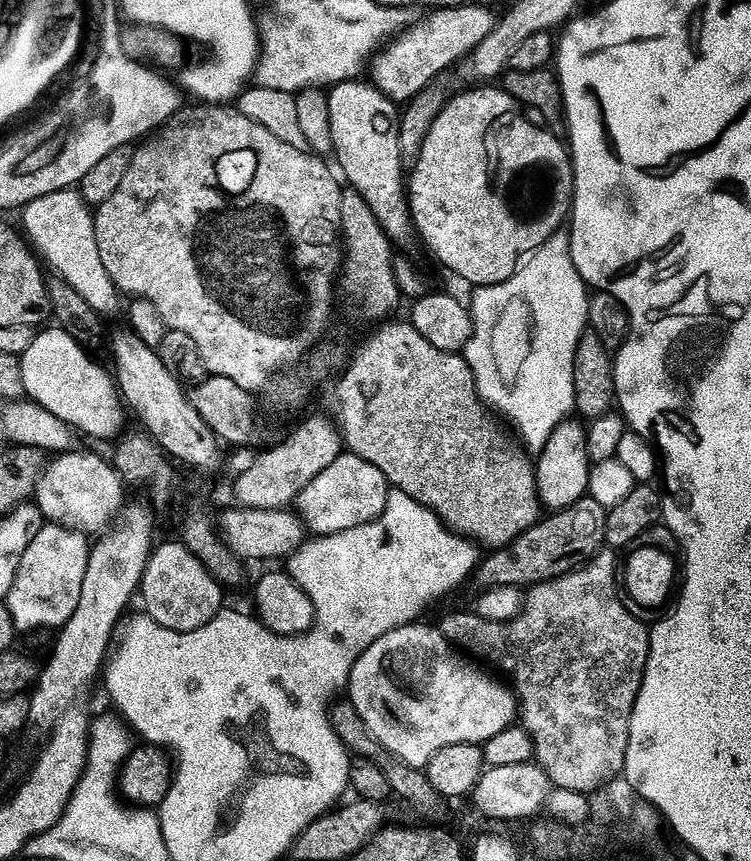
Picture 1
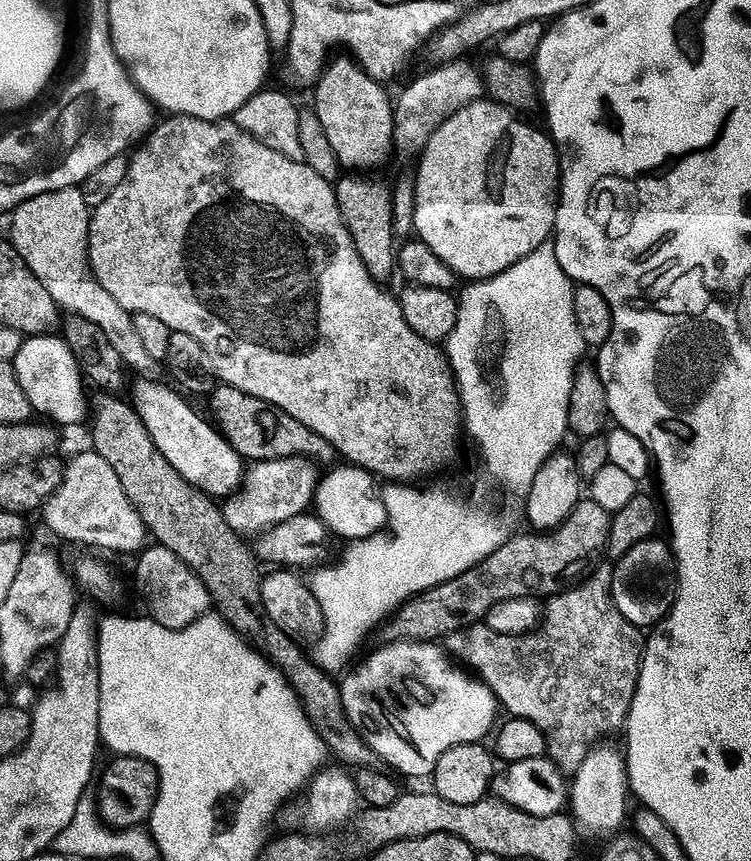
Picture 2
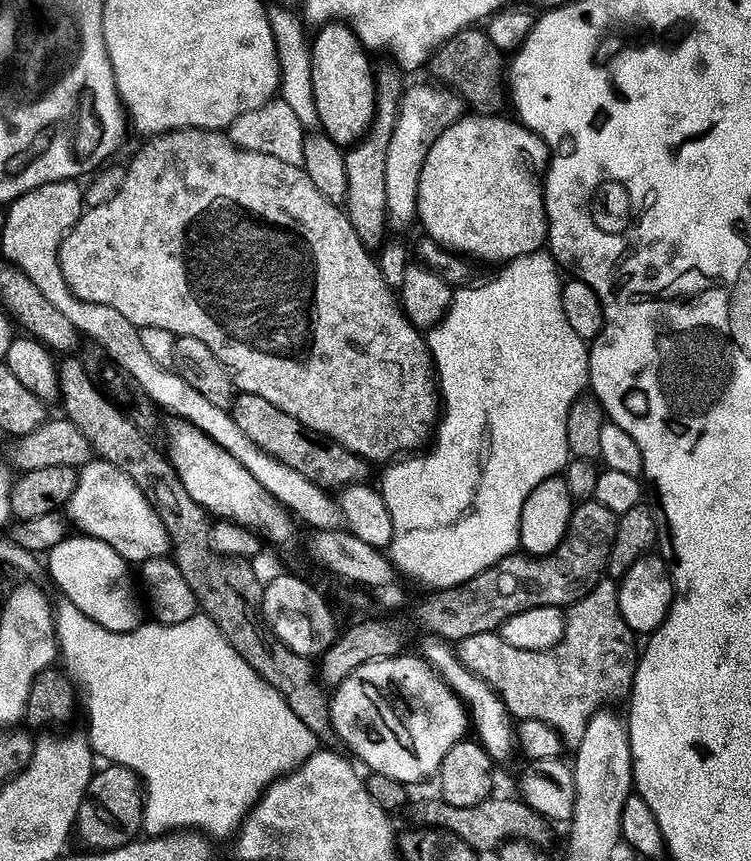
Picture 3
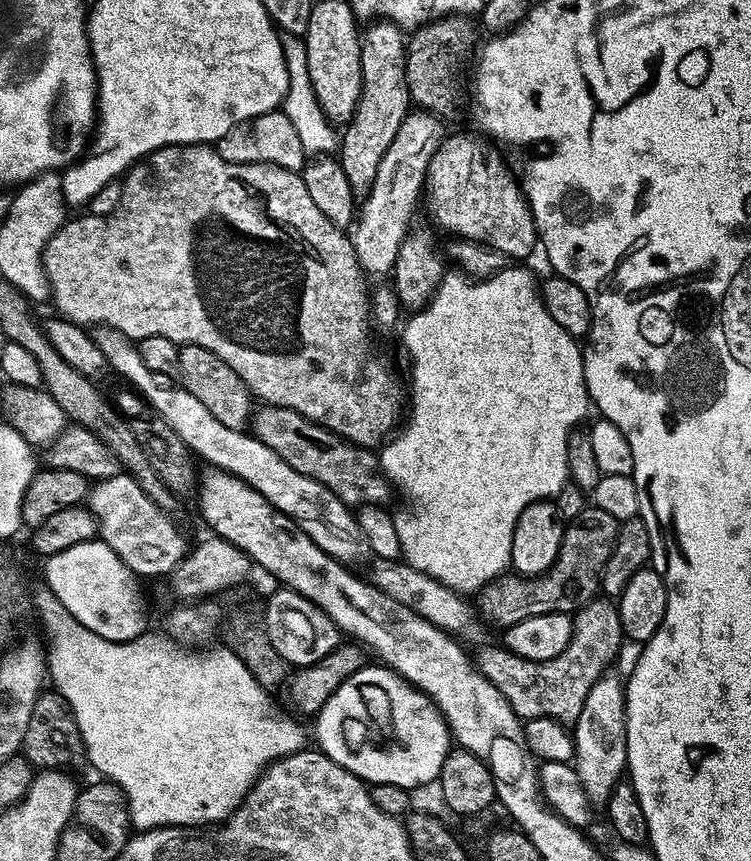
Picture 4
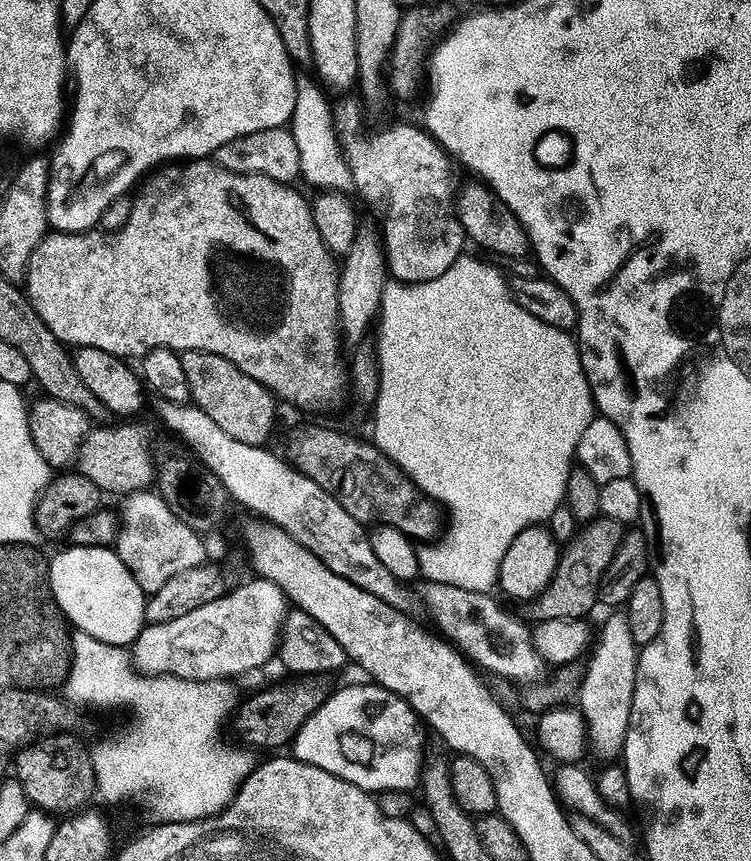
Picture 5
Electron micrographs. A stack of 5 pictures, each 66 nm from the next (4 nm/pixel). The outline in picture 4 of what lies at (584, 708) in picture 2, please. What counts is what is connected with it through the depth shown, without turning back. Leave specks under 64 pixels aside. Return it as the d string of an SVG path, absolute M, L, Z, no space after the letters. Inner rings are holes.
M597 598L591 600L585 608L580 609L579 612L575 613L574 619L572 621L572 637L570 642L566 646L566 650L562 650L562 654L558 654L558 658L550 658L549 660L527 660L521 656L516 656L504 646L498 646L498 648L488 648L489 646L484 646L479 649L480 657L477 655L475 657L474 663L480 672L485 676L489 682L494 686L498 686L498 690L506 698L506 702L510 702L510 706L516 711L516 715L523 718L524 720L533 720L534 718L554 718L560 724L566 724L569 726L575 725L578 714L582 714L582 702L586 702L586 694L590 692L594 686L594 682L598 677L605 675L608 663L611 662L612 658L615 656L616 651L620 648L620 640L625 639L624 628L620 625L620 609L611 599L608 598Z

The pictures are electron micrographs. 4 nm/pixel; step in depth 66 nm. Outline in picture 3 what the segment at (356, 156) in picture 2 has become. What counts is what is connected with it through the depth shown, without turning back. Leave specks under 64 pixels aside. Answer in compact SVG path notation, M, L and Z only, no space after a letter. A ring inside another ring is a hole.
M343 22L321 24L310 40L314 106L318 106L320 128L341 146L351 146L368 131L375 118L376 79L360 40Z

